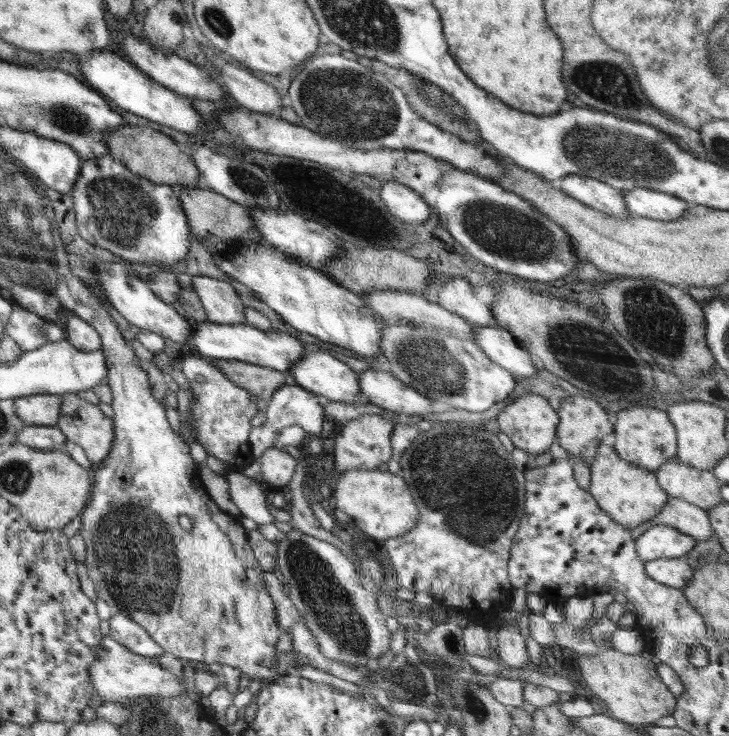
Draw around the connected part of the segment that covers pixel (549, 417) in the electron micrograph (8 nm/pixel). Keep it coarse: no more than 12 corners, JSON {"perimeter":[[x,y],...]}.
{"perimeter":[[523,394],[496,417],[515,448],[546,453],[557,410]]}

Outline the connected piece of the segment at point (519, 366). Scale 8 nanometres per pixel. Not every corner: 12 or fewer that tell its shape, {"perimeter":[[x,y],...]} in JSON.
{"perimeter":[[465,320],[490,360],[523,378],[537,374],[531,354],[498,325]]}

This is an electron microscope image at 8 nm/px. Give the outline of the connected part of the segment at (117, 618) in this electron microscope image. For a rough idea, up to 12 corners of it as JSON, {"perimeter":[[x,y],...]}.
{"perimeter":[[125,612],[111,615],[109,635],[153,659],[165,653]]}

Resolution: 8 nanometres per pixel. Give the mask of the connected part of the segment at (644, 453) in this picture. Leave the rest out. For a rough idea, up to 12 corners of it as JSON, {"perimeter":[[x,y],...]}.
{"perimeter":[[636,405],[613,427],[618,457],[655,472],[677,456],[666,411]]}

